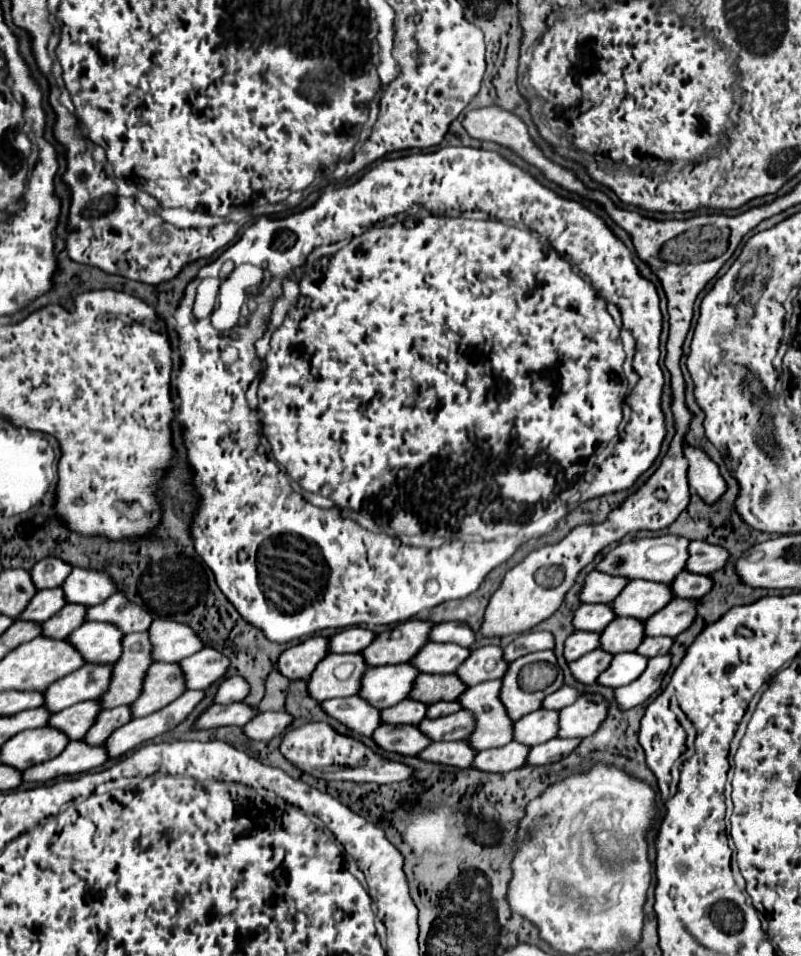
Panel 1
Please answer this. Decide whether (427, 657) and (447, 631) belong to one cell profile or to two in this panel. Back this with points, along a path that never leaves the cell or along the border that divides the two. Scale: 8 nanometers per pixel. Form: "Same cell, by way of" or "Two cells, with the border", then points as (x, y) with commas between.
Two cells, with the border (429, 641), (442, 644), (459, 644), (460, 646), (465, 646), (466, 648), (469, 648)

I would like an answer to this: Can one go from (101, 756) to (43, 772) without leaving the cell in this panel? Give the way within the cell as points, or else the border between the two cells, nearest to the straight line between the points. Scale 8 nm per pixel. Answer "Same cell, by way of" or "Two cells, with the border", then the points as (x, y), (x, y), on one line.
Same cell, by way of (71, 764)

